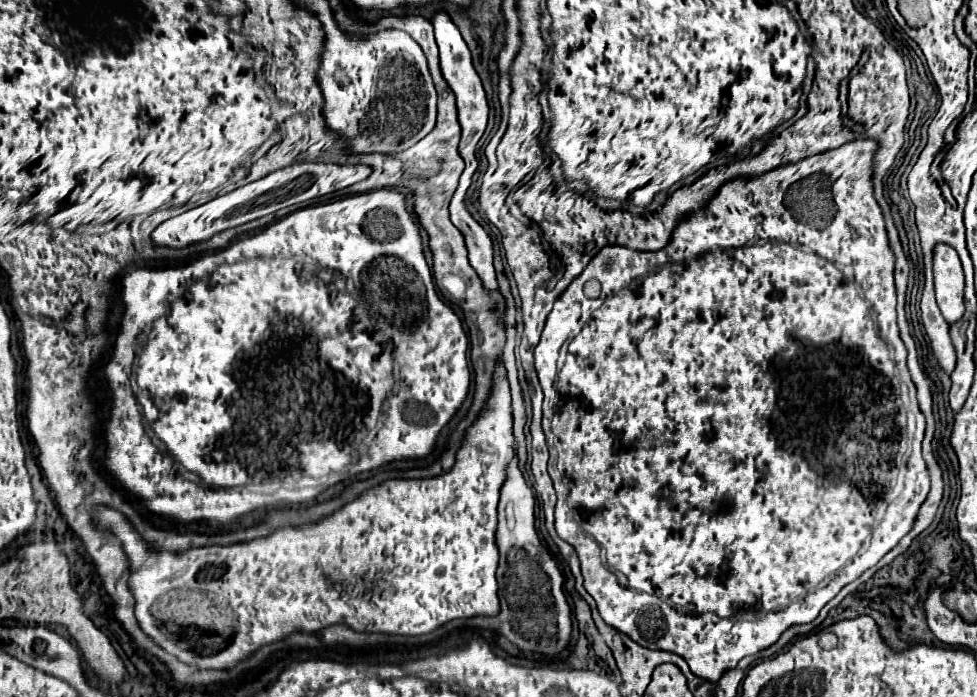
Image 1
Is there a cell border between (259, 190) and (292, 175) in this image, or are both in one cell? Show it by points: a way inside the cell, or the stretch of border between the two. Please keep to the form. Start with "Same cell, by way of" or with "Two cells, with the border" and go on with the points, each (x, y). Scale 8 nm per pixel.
Same cell, by way of (260, 189)

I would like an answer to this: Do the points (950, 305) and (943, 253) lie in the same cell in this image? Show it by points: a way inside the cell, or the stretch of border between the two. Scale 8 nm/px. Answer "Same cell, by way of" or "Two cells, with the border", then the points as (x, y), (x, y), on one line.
Same cell, by way of (937, 259)

